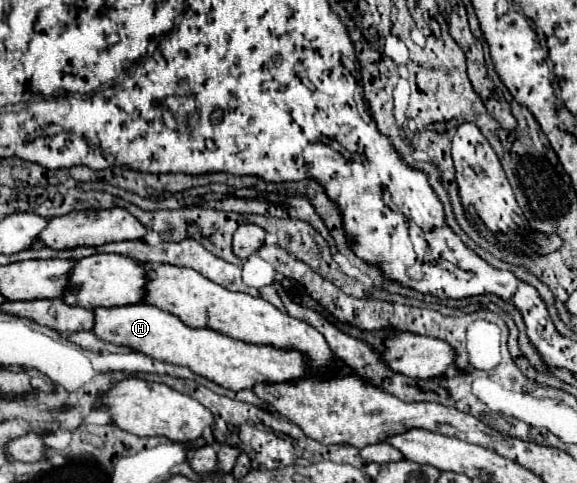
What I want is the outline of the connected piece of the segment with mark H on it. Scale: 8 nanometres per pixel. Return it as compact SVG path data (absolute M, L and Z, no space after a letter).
M147 303L123 307L97 307L93 333L107 343L125 345L133 351L145 353L157 361L189 367L193 373L231 391L253 389L257 381L293 381L305 373L305 357L299 351L283 351L269 345L251 345L225 337L211 329L191 329L181 319Z

